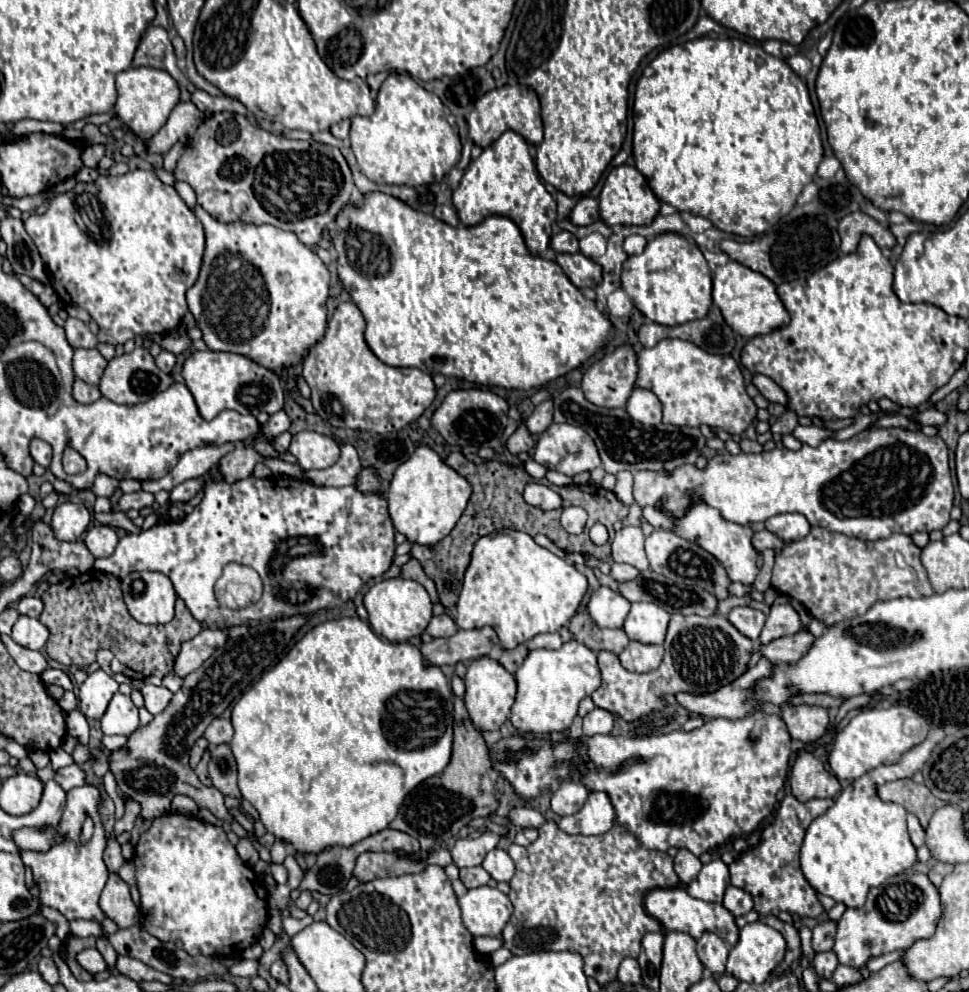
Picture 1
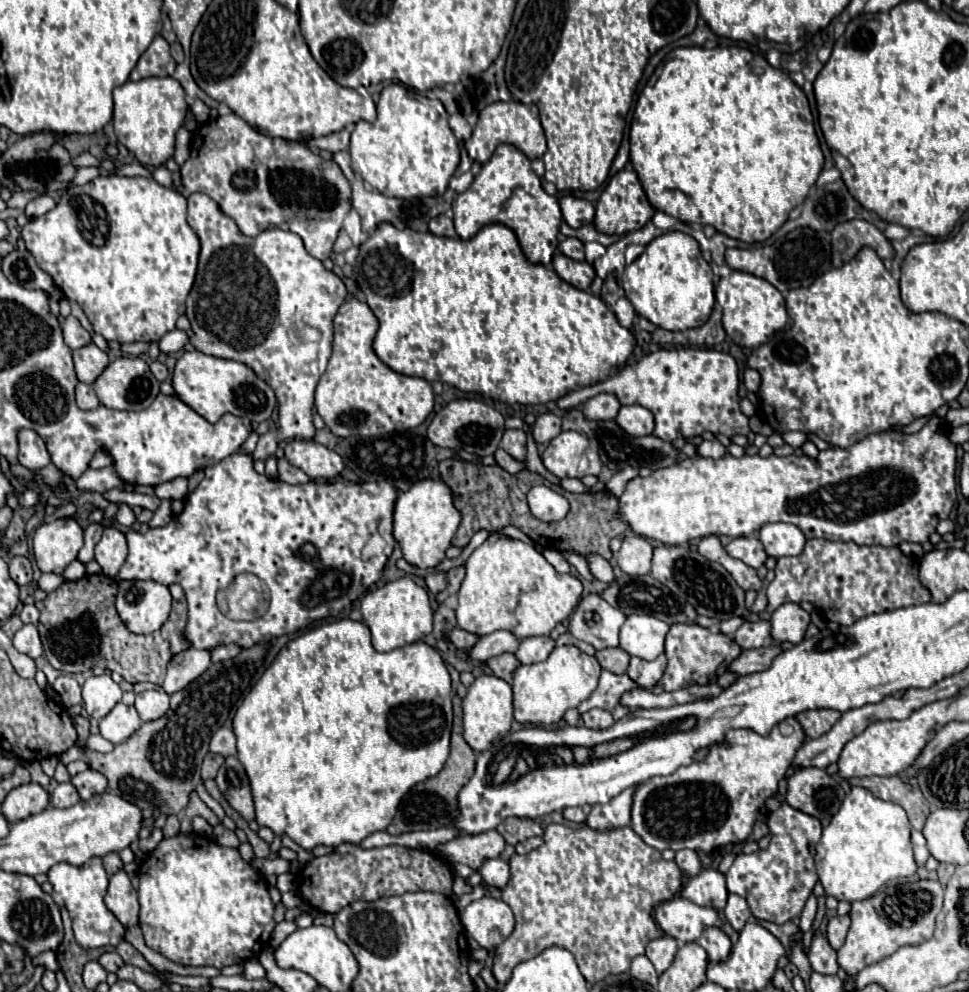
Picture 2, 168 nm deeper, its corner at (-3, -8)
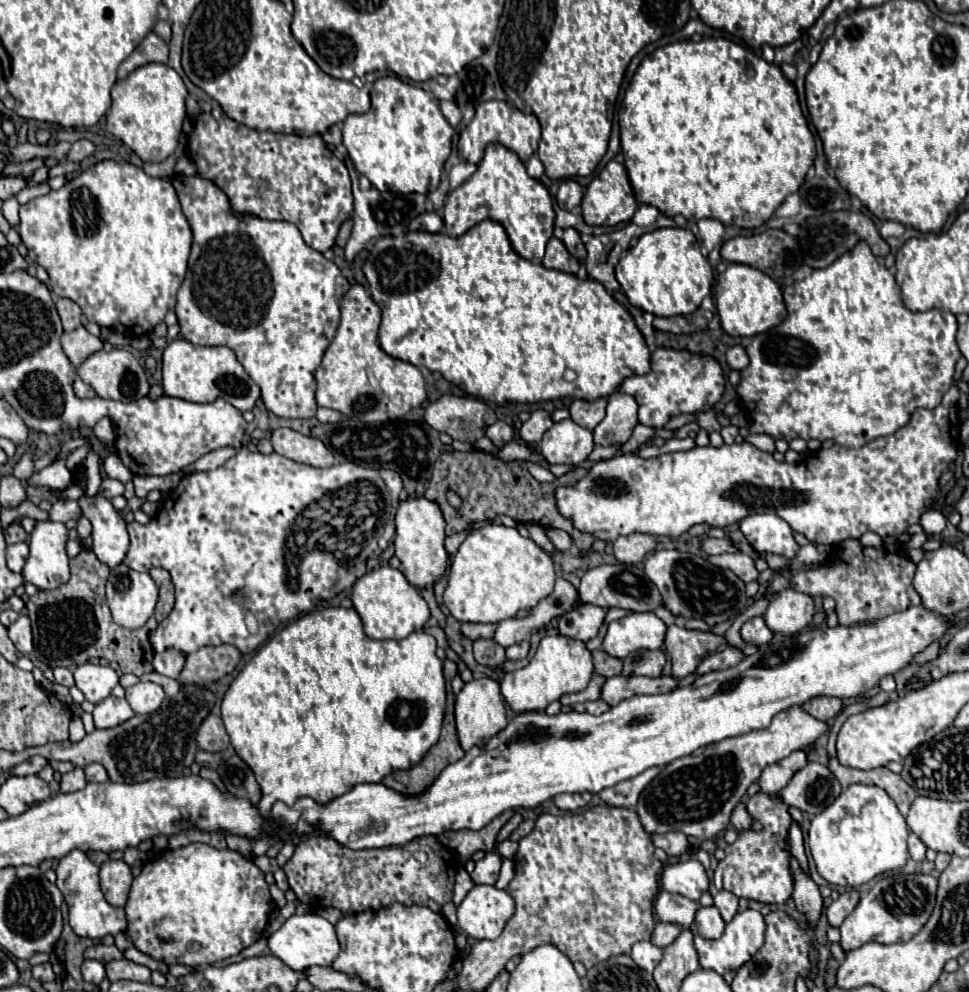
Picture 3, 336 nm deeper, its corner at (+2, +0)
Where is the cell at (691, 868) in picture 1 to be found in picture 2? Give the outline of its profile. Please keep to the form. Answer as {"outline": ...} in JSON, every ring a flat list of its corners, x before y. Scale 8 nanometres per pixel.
{"outline":[[678,850,676,852,676,858,674,858,674,862,678,864,678,868,682,870,682,872,686,872,688,876,694,876,694,874,698,874,700,872,700,858,696,856,696,852,694,850]]}

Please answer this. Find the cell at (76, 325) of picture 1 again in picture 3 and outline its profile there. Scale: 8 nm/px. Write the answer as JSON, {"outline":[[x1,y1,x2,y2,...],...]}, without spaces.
{"outline":[[59,298,57,300,57,310,59,310,59,316,61,316,65,332,71,332,77,326,81,326,81,308,73,300]]}

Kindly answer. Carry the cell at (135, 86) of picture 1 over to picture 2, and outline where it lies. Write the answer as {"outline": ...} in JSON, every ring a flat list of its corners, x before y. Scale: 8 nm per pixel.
{"outline":[[172,76,164,78,142,78,138,82,126,82,118,88,114,88,114,134,116,138,138,158,142,166,158,168,164,166,172,156,174,156,174,142,176,142,176,132,186,126,190,128,192,122,186,124,186,112,188,112,188,102,186,102,186,92,180,86,178,80]]}

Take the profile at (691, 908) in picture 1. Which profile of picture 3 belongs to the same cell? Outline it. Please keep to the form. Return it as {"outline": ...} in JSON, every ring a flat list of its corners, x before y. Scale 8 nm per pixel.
{"outline":[[661,890,655,898,655,914,659,922,671,922,681,928,689,928,695,922,695,914,701,906,685,896,669,894]]}

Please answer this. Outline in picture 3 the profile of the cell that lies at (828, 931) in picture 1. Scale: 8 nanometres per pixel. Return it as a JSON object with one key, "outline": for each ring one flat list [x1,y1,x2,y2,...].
{"outline":[[847,890,843,892,829,908,827,908,827,924,829,928,839,928,841,922,853,912,853,908,859,902,859,892,857,890]]}

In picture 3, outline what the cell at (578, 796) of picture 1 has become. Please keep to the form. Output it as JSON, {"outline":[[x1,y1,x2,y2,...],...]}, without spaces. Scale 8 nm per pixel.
{"outline":[[584,792,580,796,579,794,557,794,557,798,553,798,553,802,561,810,575,812,575,810,579,810,588,804,591,799,592,794,589,792]]}

